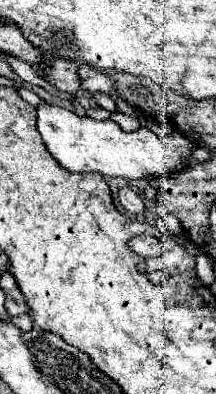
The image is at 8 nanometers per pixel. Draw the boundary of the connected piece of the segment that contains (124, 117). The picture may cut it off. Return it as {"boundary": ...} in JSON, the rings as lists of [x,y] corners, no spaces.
{"boundary":[[[115,112],[115,114],[111,114],[111,120],[117,122],[117,124],[119,124],[123,130],[127,130],[127,132],[133,132],[133,130],[137,130],[137,128],[141,126],[139,118],[129,116],[129,114],[123,114],[123,112]]]}

